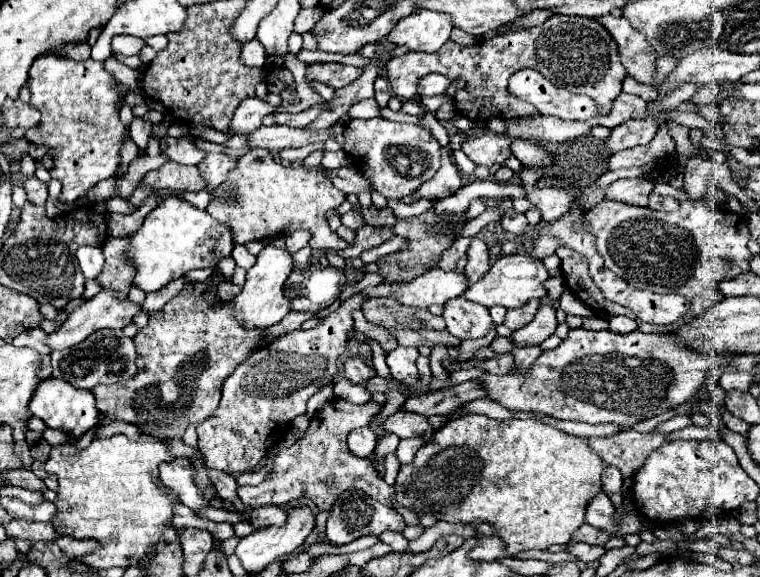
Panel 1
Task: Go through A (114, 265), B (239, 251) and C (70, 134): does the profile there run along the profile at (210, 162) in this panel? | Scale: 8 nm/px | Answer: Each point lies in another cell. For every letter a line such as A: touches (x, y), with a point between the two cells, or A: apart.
A: apart
B: apart
C: apart

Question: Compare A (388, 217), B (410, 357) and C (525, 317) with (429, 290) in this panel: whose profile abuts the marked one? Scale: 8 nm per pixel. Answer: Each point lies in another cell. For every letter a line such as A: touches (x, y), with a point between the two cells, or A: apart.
A: apart
B: apart
C: apart

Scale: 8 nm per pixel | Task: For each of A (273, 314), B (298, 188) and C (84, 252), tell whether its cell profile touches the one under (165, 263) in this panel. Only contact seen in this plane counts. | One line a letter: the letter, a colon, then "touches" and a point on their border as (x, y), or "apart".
A: apart
B: touches (221, 223)
C: apart

